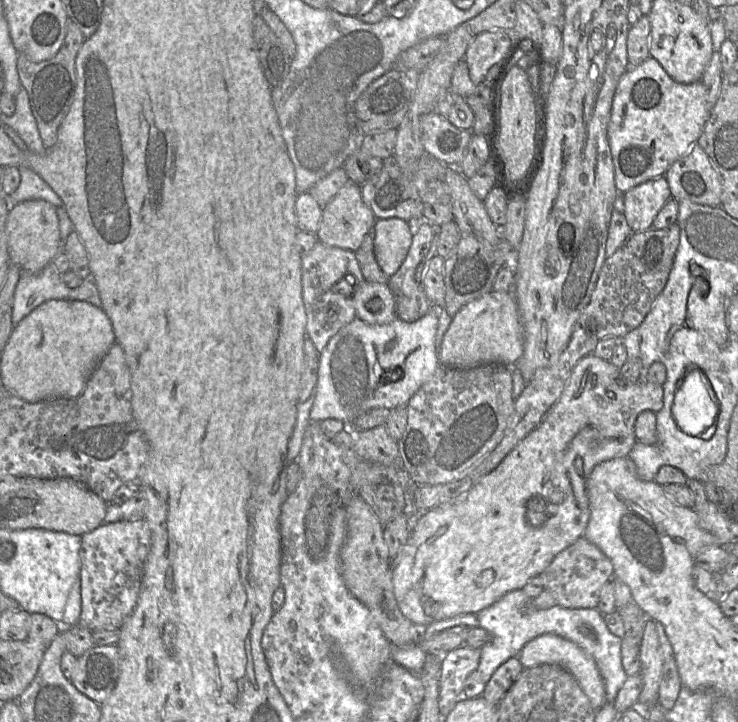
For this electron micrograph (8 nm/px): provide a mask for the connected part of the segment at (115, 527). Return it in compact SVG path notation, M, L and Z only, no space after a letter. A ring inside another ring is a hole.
M145 519L102 523L82 535L80 548L81 614L77 625L89 631L119 629L134 610L150 550L151 533Z

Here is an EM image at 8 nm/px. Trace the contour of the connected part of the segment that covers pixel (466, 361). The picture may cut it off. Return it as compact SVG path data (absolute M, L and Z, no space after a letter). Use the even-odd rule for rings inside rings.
M490 291L464 305L453 316L440 347L440 363L453 368L480 364L512 366L523 354L524 331L513 291Z

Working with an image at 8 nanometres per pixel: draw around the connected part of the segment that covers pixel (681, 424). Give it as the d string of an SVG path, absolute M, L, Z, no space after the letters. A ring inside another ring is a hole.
M692 368L685 375L681 385L675 392L672 416L681 431L691 436L700 436L713 427L717 419L716 398L713 399L703 383L703 372Z

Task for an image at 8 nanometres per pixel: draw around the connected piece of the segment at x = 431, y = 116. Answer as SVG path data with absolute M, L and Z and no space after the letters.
M436 112L423 114L420 126L424 151L446 166L457 167L467 152L472 132L455 127Z

